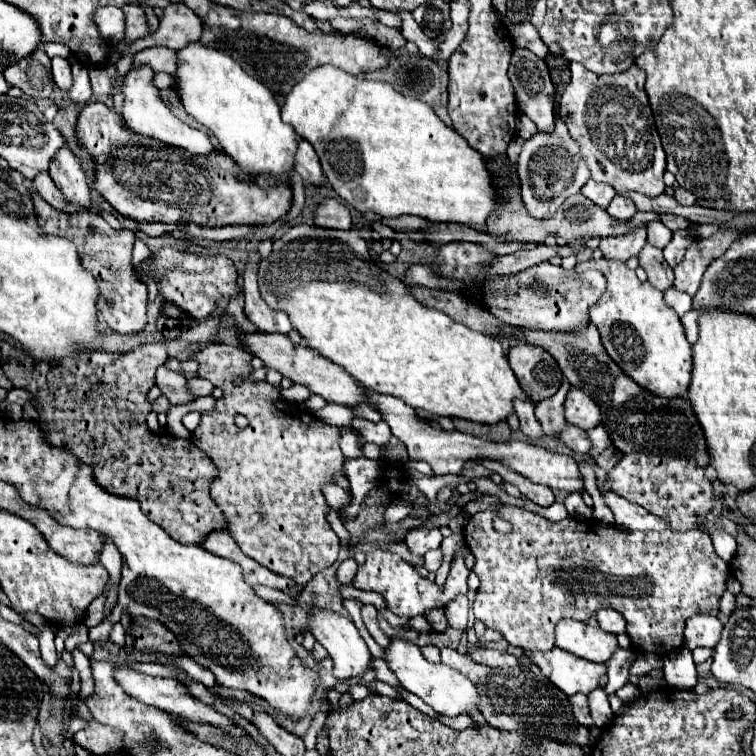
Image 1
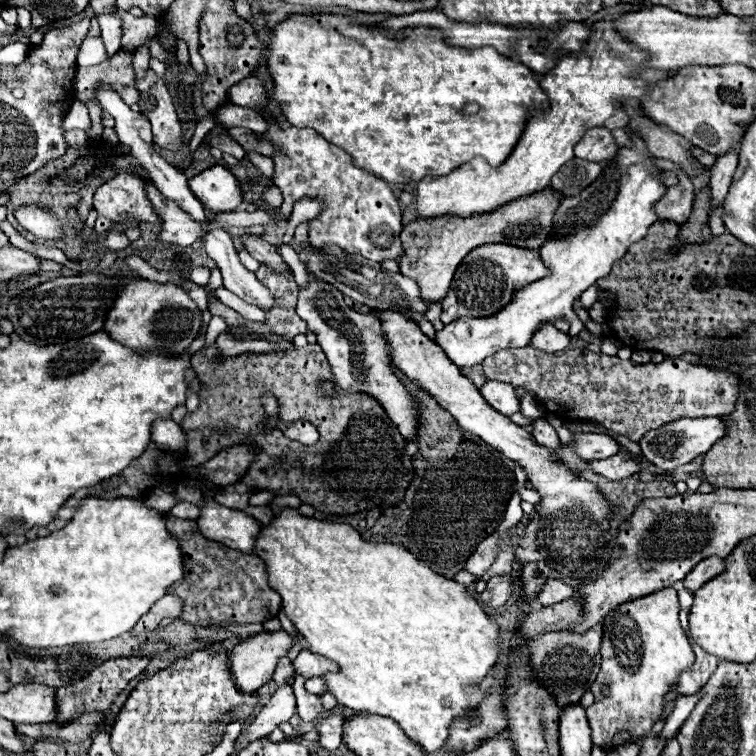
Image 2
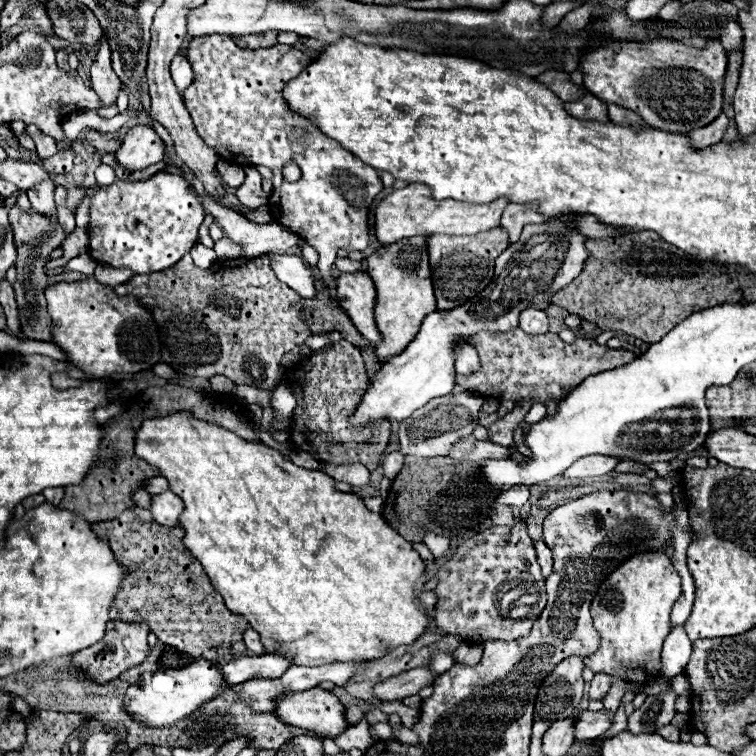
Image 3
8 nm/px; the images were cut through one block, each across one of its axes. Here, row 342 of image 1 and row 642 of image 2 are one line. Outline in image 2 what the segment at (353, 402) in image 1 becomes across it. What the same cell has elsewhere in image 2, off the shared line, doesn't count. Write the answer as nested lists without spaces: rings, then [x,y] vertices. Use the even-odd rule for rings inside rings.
[[[286,630],[264,632],[240,642],[230,652],[230,670],[242,692],[254,692],[272,680],[274,668],[292,648],[294,638]]]

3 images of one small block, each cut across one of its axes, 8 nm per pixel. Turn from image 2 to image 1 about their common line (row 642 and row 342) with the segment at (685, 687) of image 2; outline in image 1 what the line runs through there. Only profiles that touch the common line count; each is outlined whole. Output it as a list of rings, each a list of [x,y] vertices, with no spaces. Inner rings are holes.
[[[690,310],[682,316],[682,324],[684,324],[684,330],[686,330],[686,338],[690,344],[694,344],[698,340],[698,312],[696,310]]]

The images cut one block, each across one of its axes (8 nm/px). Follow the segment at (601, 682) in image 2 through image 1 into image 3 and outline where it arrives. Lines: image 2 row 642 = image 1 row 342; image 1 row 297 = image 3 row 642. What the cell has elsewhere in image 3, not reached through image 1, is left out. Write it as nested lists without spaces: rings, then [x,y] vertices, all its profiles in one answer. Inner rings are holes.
[[[662,550],[638,552],[618,564],[590,604],[602,642],[598,652],[584,658],[584,664],[594,672],[620,676],[628,682],[648,682],[658,674],[662,644],[670,634],[670,610],[678,598],[680,576]]]

